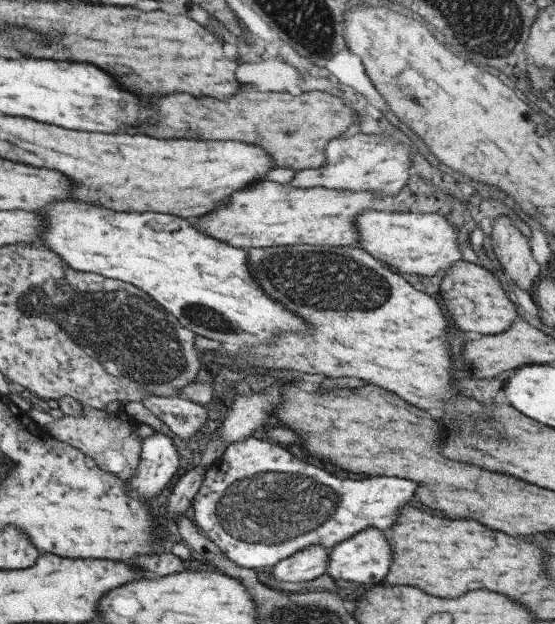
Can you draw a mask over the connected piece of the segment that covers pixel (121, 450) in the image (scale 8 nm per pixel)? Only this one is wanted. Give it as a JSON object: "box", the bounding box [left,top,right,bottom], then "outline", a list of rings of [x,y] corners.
{"box":[43,405,143,482],"outline":[[[83,405],[83,414],[63,416],[43,427],[51,437],[79,449],[94,459],[102,470],[114,473],[118,479],[125,482],[136,475],[141,460],[143,438],[133,430],[135,423],[138,421],[129,416],[126,411],[109,414],[105,408],[97,409]]]}

